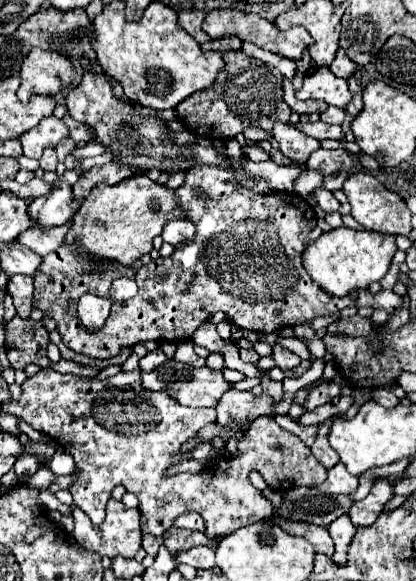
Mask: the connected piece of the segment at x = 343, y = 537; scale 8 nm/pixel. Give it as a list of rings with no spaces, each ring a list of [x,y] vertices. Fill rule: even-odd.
[[[338,517],[334,525],[328,527],[334,543],[336,543],[336,553],[332,555],[332,561],[336,565],[346,565],[348,563],[348,547],[354,539],[354,533],[356,533],[356,527],[352,525],[350,517]]]

